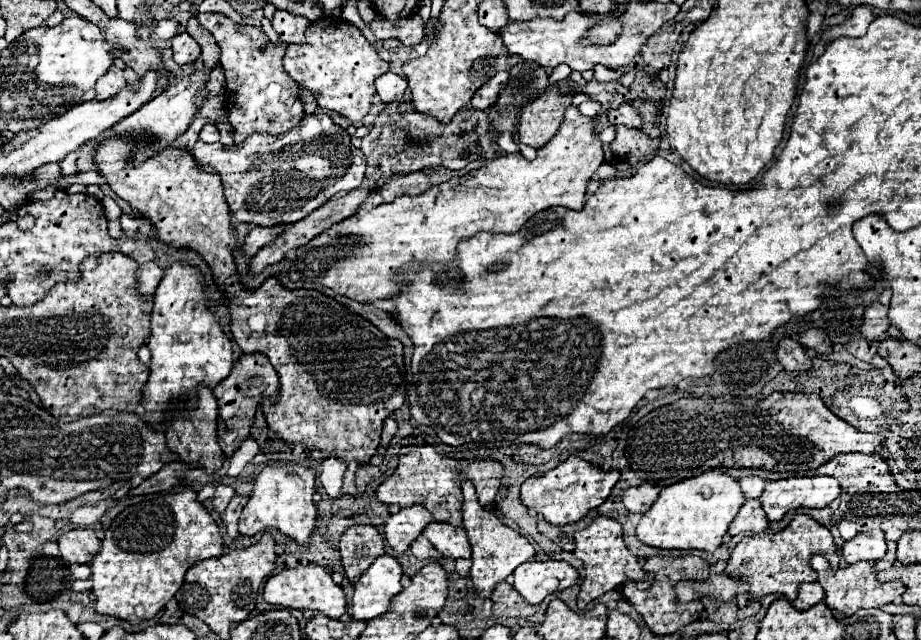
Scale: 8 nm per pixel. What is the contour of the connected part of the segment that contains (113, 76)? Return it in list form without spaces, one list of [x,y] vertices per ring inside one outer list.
[[[112,66],[98,82],[96,82],[96,98],[98,100],[106,100],[110,96],[114,96],[116,92],[120,92],[126,86],[126,80],[122,76],[122,70]]]

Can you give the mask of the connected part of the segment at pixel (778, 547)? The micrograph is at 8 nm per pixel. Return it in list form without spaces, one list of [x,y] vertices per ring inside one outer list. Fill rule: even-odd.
[[[796,514],[794,520],[776,534],[744,536],[728,558],[726,574],[742,576],[754,600],[760,600],[766,594],[780,594],[788,600],[794,600],[802,582],[816,582],[816,572],[810,568],[810,558],[814,554],[826,556],[826,530],[828,528],[818,524],[814,518]]]

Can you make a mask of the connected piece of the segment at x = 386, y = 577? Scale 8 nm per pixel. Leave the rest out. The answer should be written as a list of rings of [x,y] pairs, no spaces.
[[[382,554],[354,582],[352,618],[370,620],[390,608],[390,598],[402,590],[402,566],[396,558]]]

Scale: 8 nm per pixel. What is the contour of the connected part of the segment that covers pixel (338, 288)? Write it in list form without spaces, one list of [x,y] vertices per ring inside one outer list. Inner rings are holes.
[[[570,106],[566,110],[564,122],[558,132],[538,150],[534,160],[526,160],[520,152],[502,154],[496,160],[488,160],[486,166],[472,170],[464,176],[454,176],[440,186],[432,186],[416,196],[400,196],[394,202],[386,202],[374,206],[372,210],[358,208],[350,218],[330,226],[326,232],[318,234],[308,244],[290,252],[292,268],[290,278],[294,282],[314,282],[326,288],[332,288],[338,294],[344,294],[356,302],[372,304],[374,300],[398,296],[402,290],[402,282],[398,280],[398,272],[404,264],[434,264],[434,262],[452,262],[458,256],[458,244],[478,232],[502,232],[512,234],[518,232],[526,220],[530,220],[536,212],[542,212],[550,206],[566,206],[570,210],[582,210],[586,184],[596,172],[596,168],[604,162],[602,142],[592,132],[594,118],[586,118],[580,114],[578,106]]]

